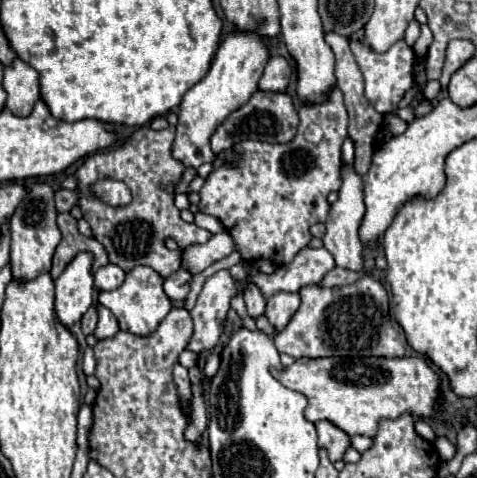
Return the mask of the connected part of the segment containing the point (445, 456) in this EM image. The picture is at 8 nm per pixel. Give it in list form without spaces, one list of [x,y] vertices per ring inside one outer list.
[[[437,437],[435,447],[437,447],[443,461],[451,461],[455,457],[455,453],[457,453],[457,445],[451,443],[447,437]]]

